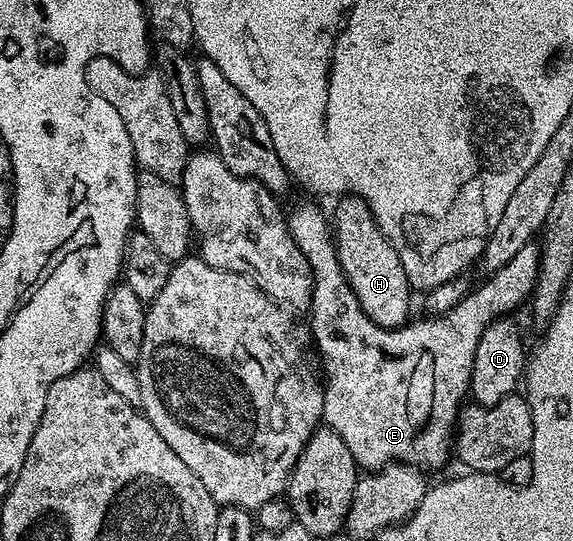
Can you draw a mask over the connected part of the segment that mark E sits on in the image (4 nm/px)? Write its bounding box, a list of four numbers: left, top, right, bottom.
[287,204,541,470]

